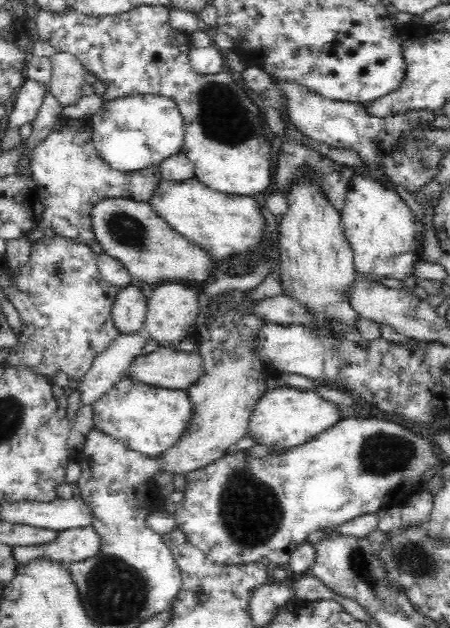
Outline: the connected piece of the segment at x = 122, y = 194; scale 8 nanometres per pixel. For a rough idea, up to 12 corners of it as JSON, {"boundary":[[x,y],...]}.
{"boundary":[[88,118],[57,122],[29,167],[39,225],[85,245],[97,202],[148,203],[158,165],[114,170]]}

